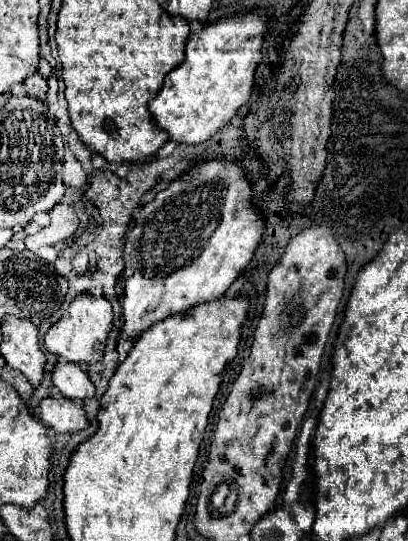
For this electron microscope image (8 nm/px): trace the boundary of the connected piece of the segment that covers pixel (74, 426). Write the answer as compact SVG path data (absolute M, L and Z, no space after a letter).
M44 398L40 400L40 420L54 428L58 434L74 434L78 430L88 428L88 418L76 402L68 398Z

